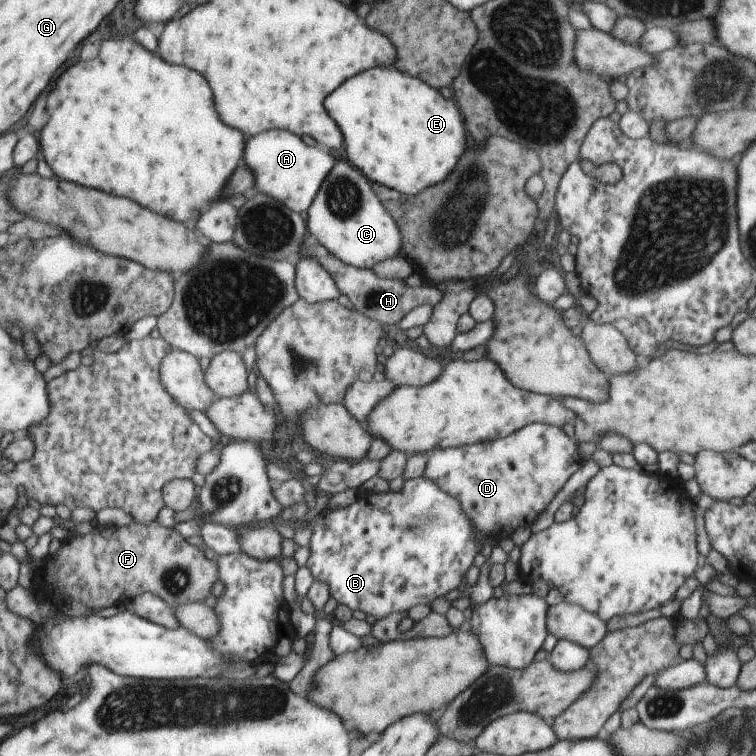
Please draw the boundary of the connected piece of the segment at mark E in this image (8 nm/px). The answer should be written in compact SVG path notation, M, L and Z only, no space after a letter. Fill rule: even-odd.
M393 65L378 66L352 76L324 99L324 108L338 124L349 162L372 183L397 190L404 195L416 195L428 186L444 182L456 168L460 156L470 148L464 116L453 98L446 99L439 89L410 76Z

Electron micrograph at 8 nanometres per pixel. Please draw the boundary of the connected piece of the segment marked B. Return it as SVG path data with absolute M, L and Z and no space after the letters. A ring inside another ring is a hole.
M424 477L405 480L398 492L361 494L350 506L321 513L310 526L310 556L306 566L313 579L328 584L330 596L340 605L349 606L353 611L362 610L379 619L417 604L430 607L436 598L458 588L483 546L476 538L476 526L464 516L458 500L452 500L451 495Z

